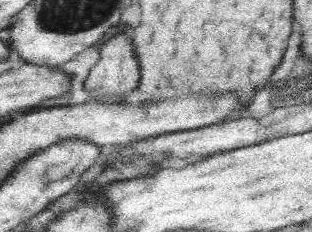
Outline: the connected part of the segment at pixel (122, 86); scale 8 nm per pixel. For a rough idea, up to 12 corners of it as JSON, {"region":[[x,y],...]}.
{"region":[[121,31],[101,46],[83,87],[120,104],[141,81],[132,38]]}

